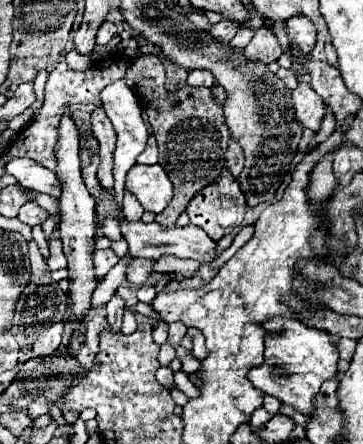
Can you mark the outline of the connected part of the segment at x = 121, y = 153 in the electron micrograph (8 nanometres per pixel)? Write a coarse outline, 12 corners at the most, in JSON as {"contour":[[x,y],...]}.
{"contour":[[125,77],[101,91],[117,131],[113,193],[121,205],[125,175],[147,143],[137,97]]}

